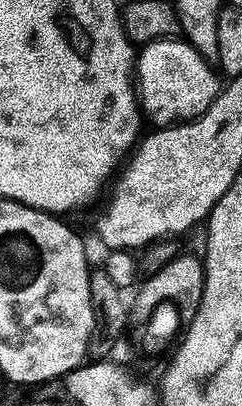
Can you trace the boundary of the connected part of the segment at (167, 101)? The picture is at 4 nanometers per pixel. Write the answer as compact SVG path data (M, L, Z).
M183 38L146 45L137 56L137 91L141 111L150 123L151 120L155 123L156 129L170 128L172 124L182 124L188 120L196 120L198 116L204 116L209 106L213 106L213 102L219 97L219 80L221 81L220 73Z

